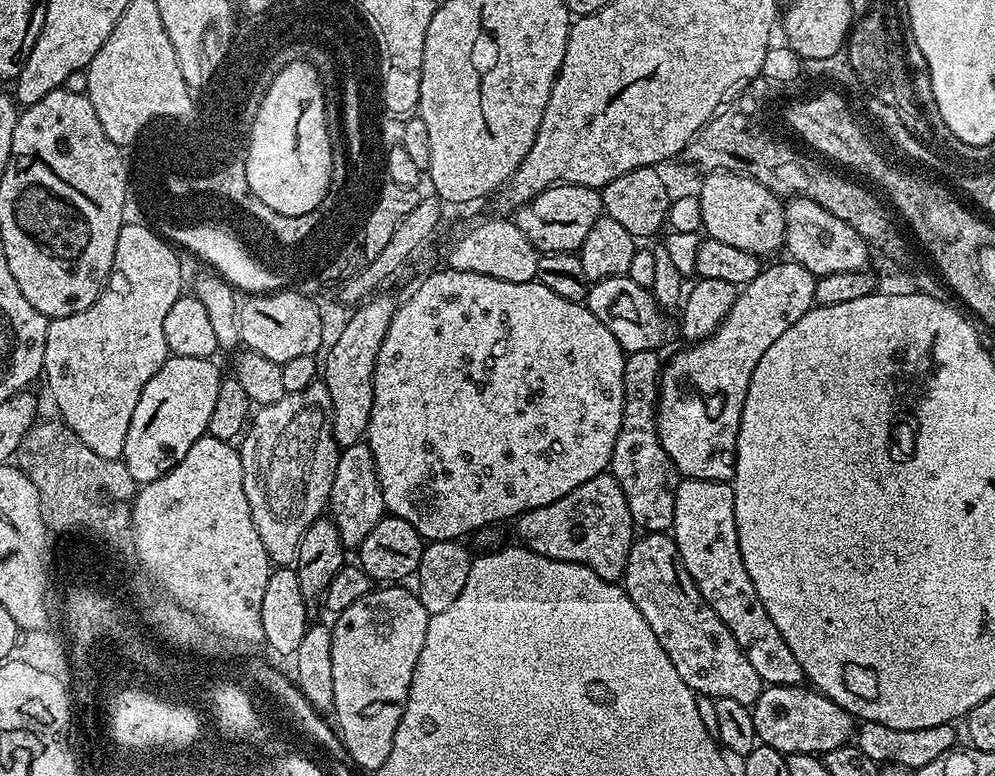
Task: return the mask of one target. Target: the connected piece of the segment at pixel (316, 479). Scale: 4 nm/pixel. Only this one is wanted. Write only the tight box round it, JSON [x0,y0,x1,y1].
[238,382,340,566]

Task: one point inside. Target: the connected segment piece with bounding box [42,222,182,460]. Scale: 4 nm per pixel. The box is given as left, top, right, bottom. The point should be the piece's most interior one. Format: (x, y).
(97, 362)

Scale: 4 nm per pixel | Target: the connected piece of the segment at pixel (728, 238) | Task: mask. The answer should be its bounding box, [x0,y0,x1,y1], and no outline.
[698,172,784,258]

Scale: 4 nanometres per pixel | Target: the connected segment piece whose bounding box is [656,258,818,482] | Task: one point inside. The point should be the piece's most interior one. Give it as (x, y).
(702, 388)

